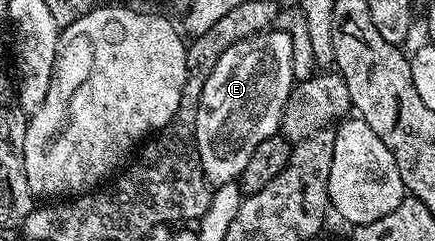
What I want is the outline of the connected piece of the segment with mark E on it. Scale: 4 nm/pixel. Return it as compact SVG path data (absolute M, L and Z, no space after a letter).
M277 28L233 43L217 59L203 84L195 136L203 174L212 186L238 182L257 143L265 143L267 137L279 133L283 108L296 84L292 59L293 43Z

